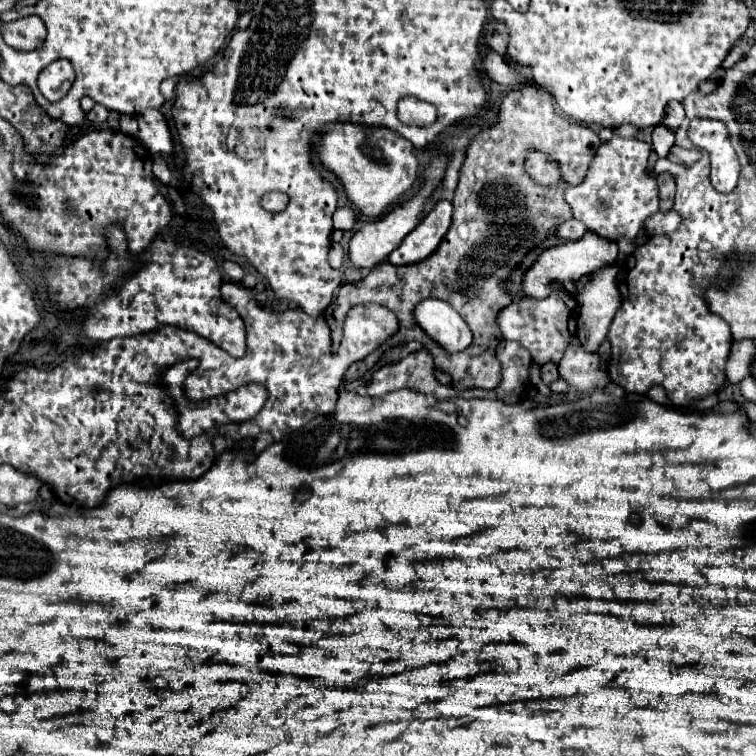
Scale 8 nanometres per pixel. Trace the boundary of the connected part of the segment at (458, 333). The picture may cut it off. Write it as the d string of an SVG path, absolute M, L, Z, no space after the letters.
M436 299L422 301L416 307L414 317L416 323L420 323L420 327L434 341L444 345L444 349L450 353L464 351L472 341L472 333L464 323L464 319L444 301L436 301Z

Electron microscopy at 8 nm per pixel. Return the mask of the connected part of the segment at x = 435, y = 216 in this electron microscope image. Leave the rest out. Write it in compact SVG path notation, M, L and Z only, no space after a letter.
M442 199L416 225L416 229L412 229L404 237L400 247L390 253L388 257L390 263L392 265L412 265L412 263L418 263L430 257L438 249L442 237L446 235L450 221L452 221L452 203Z

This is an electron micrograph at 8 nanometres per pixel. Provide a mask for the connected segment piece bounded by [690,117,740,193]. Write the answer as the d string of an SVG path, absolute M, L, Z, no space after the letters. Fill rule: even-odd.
M692 119L690 127L704 127L702 137L698 139L696 147L706 149L710 153L710 163L712 163L712 185L718 193L728 193L734 191L738 183L738 157L734 147L730 145L726 125L716 121L716 119Z

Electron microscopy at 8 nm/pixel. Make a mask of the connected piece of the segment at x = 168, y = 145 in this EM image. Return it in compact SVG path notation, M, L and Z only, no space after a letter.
M148 109L138 117L138 139L150 153L172 153L172 135L164 115L158 109Z

